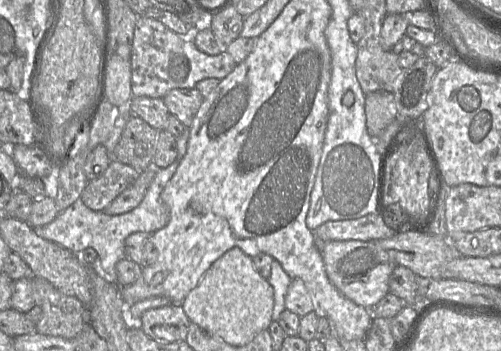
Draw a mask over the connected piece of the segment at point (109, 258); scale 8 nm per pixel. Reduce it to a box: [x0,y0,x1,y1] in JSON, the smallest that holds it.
[34,128,189,284]

